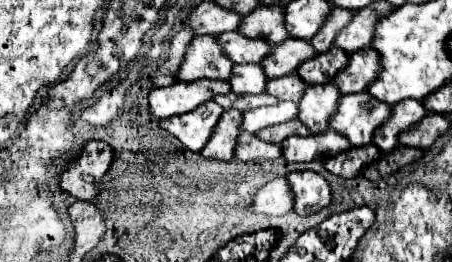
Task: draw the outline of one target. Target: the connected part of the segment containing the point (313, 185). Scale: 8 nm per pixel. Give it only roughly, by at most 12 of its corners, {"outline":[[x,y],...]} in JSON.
{"outline":[[290,172],[298,216],[330,204],[328,182],[316,172]]}

